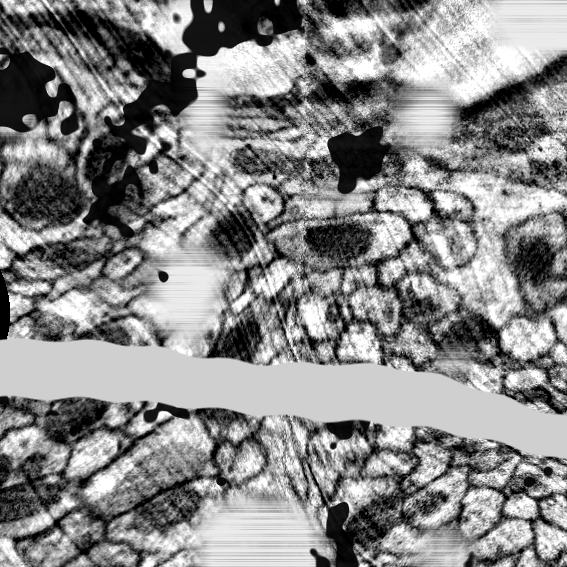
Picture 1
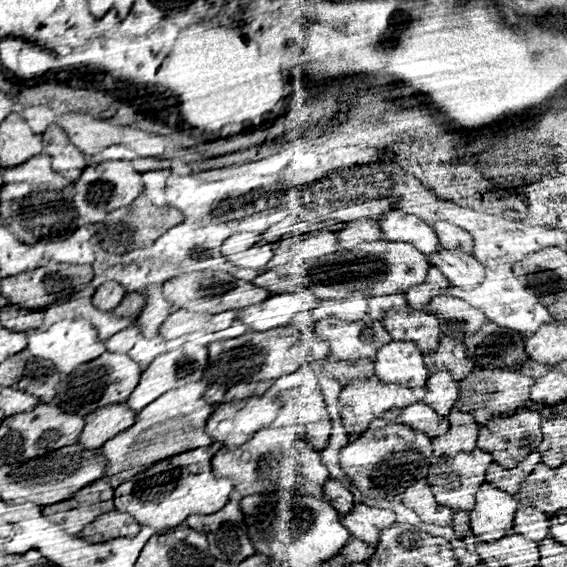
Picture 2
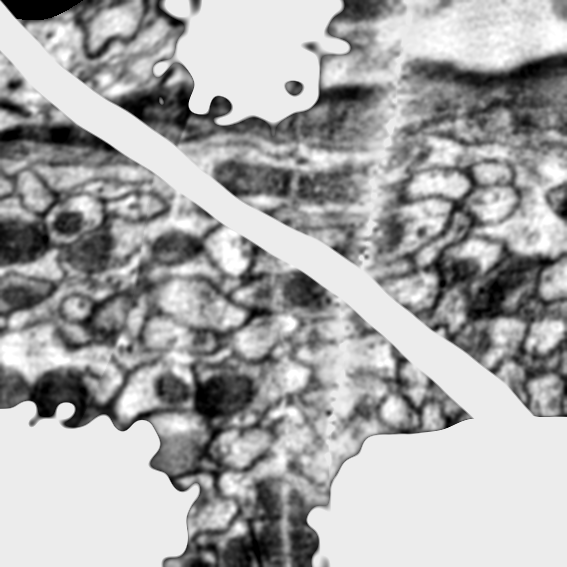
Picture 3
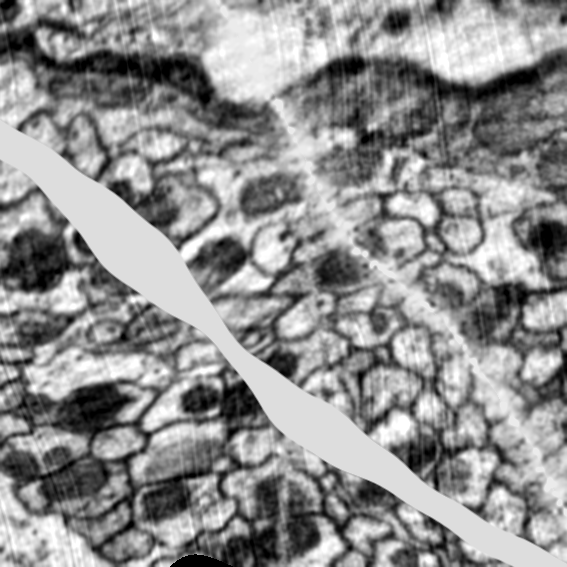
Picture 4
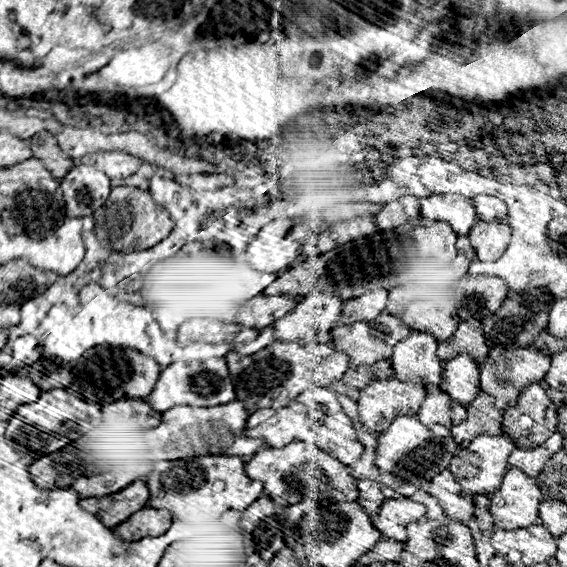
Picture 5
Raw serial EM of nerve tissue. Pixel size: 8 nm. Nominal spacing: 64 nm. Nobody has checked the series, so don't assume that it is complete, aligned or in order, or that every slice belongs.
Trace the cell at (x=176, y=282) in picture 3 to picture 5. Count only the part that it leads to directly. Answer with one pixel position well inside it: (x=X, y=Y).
(x=258, y=313)

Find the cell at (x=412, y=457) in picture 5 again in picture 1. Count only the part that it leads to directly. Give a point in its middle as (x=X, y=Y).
(x=360, y=517)

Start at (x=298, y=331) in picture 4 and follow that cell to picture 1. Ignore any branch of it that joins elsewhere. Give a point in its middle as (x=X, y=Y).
(x=273, y=280)

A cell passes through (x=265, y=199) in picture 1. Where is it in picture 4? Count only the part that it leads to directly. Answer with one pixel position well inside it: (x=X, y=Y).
(x=273, y=249)

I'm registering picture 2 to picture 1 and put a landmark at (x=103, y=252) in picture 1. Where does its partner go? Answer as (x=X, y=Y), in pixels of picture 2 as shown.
(x=90, y=280)

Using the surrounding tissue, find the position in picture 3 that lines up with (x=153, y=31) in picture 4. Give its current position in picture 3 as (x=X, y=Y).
(x=134, y=74)

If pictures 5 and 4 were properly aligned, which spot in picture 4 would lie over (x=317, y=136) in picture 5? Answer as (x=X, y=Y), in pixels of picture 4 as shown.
(x=343, y=96)

